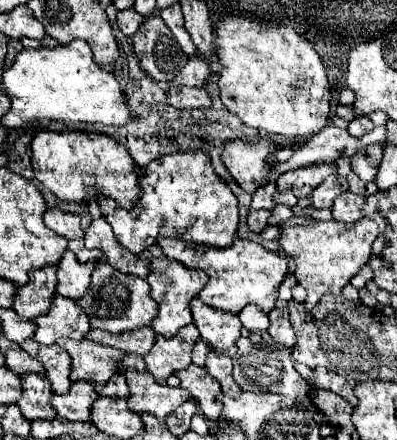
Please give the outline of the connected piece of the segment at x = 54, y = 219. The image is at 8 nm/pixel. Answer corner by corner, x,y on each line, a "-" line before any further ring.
59,207
47,209
47,213
45,213
45,225
49,229
53,229
55,233
59,233
61,237
67,239
69,249
75,253
75,257
77,257
79,263
99,261
103,257
103,253
97,251
97,249
87,249
85,247
85,243
83,243
83,231
81,231
79,221
81,221
79,215
65,213

